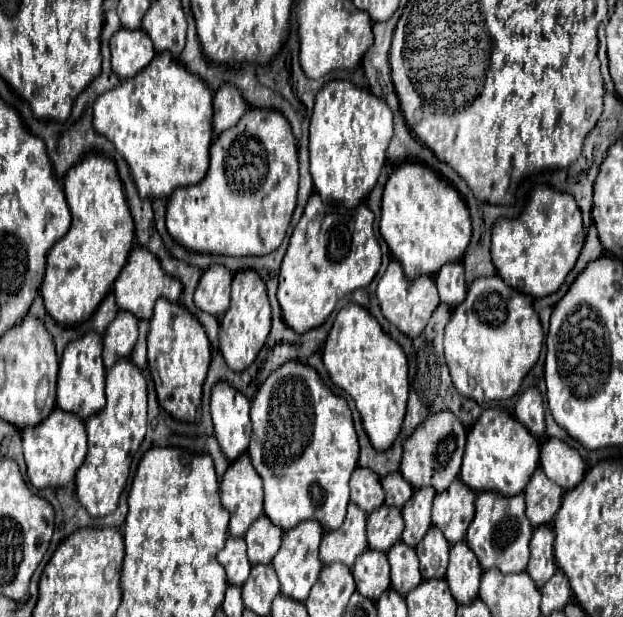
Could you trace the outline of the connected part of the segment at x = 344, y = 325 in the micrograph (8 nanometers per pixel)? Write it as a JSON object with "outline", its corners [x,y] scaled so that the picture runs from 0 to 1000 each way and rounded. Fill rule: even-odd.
{"outline":[[[560,489],[544,502],[525,545],[518,590],[531,619],[570,648],[596,723],[608,733],[624,729],[644,700],[657,639],[653,577],[644,561],[612,535],[608,522],[583,496]]]}

